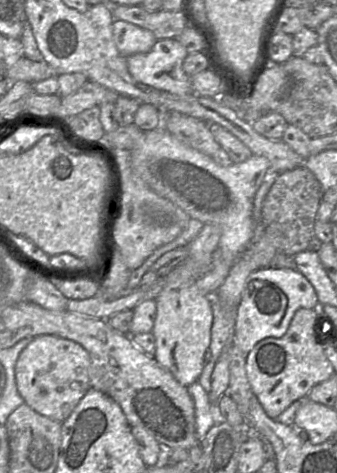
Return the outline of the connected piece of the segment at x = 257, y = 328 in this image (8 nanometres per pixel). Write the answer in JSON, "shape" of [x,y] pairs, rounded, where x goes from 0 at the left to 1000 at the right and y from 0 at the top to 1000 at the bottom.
{"shape":[[[777,567],[748,575],[703,653],[691,727],[733,753],[774,719],[840,712],[887,653],[947,653],[941,619],[899,579],[855,567]]]}

